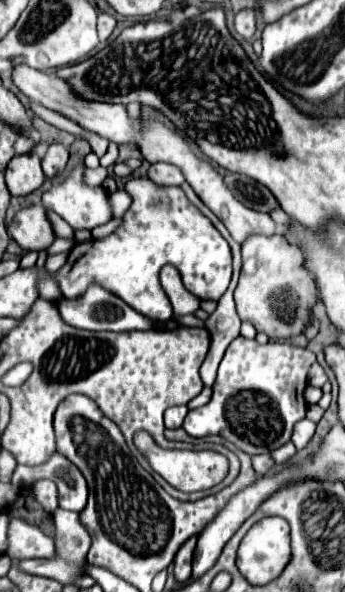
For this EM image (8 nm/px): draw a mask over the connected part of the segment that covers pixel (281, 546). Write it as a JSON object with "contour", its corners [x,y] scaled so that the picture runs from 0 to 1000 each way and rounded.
{"contour":[[[788,872],[742,882],[696,916],[696,970],[817,970],[841,946],[841,889],[823,875]]]}

